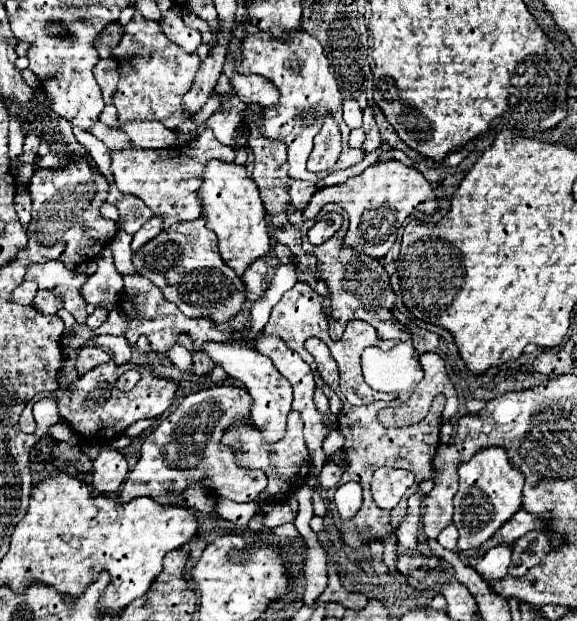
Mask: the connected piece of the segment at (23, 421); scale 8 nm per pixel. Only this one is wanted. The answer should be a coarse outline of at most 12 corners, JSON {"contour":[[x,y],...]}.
{"contour":[[33,401],[27,403],[19,419],[23,433],[33,433],[37,429],[33,417]]}

